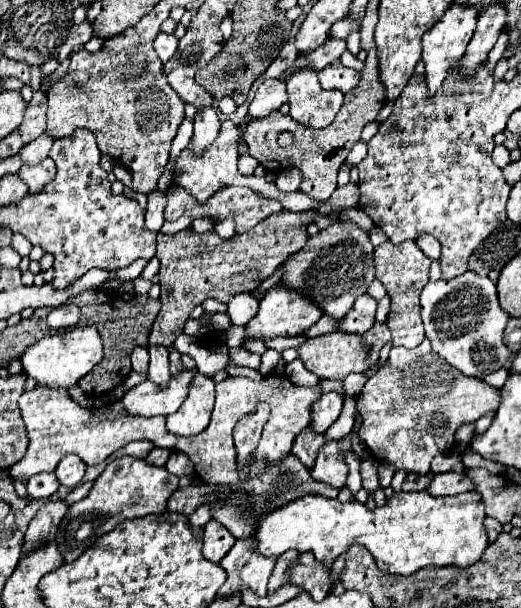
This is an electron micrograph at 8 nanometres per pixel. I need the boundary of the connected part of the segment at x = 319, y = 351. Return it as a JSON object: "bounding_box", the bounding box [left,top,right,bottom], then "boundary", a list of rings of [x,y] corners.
{"bounding_box":[299,323,391,379],"boundary":[[[375,323],[367,335],[353,335],[353,333],[327,333],[315,339],[307,339],[299,349],[299,359],[305,363],[307,371],[315,373],[319,379],[345,379],[349,373],[363,373],[373,367],[379,359],[381,347],[391,341],[391,331],[385,323]]]}

